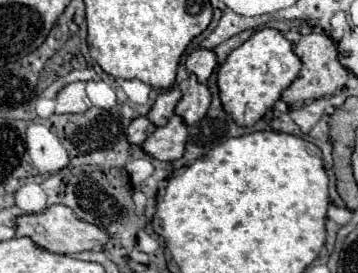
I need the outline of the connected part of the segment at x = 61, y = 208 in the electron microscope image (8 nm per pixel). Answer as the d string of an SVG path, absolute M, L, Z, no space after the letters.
M54 204L40 214L24 214L16 218L16 238L28 236L36 246L58 252L58 254L76 254L84 250L100 250L108 242L108 234L96 228L94 224L82 222L74 216L74 212L64 204Z

